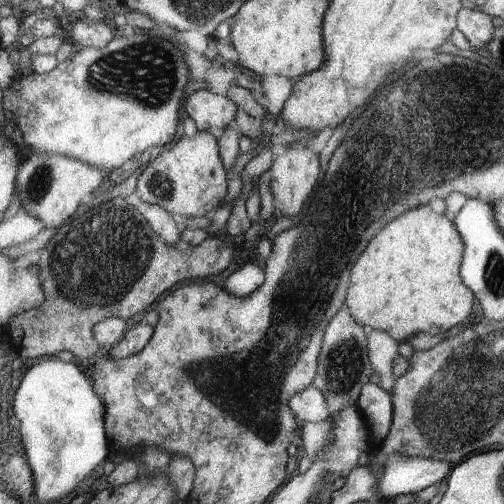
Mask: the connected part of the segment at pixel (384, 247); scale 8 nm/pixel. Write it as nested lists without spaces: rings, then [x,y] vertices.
[[[428,204],[409,209],[408,211],[405,211],[403,215],[396,216],[395,219],[385,224],[383,228],[380,228],[380,230],[372,236],[367,246],[364,247],[364,250],[360,252],[359,258],[352,266],[350,282],[347,288],[347,298],[345,298],[343,306],[348,308],[351,316],[353,316],[362,327],[369,327],[371,330],[377,329],[385,331],[398,343],[407,341],[418,332],[425,332],[425,334],[431,334],[431,336],[433,336],[434,334],[441,334],[441,332],[443,333],[446,330],[449,330],[451,326],[459,327],[459,322],[463,322],[463,320],[467,318],[467,314],[471,312],[471,306],[473,306],[472,290],[461,282],[460,277],[462,250],[463,243],[455,225],[449,221],[443,213],[437,214],[433,212]]]

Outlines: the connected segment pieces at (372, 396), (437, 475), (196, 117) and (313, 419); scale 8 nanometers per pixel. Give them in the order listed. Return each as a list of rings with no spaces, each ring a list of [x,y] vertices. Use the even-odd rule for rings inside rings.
[[[372,380],[361,387],[355,405],[363,414],[368,428],[371,430],[373,444],[377,447],[387,434],[392,419],[392,398],[390,393]]]
[[[393,453],[388,456],[378,480],[378,496],[382,500],[397,494],[415,494],[431,485],[443,484],[452,469],[447,461],[404,457]]]
[[[199,89],[189,94],[185,100],[184,116],[193,120],[198,131],[219,132],[234,118],[235,111],[235,104],[230,98]]]
[[[312,384],[296,392],[289,400],[289,408],[296,414],[297,420],[305,423],[318,423],[329,416],[328,401],[320,389]]]

